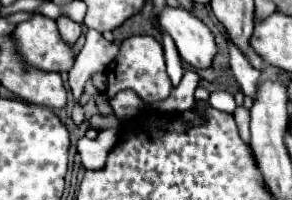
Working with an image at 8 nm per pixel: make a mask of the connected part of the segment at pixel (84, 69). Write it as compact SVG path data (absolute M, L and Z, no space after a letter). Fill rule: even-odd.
M87 29L85 37L87 37L85 47L81 49L79 57L75 59L75 65L69 71L69 81L67 81L69 89L75 97L75 109L73 109L73 115L71 115L75 125L83 125L87 121L85 113L79 105L85 83L91 79L91 75L95 71L103 71L115 59L115 55L119 51L119 47L115 43L109 43L107 39L103 39L103 35L95 29Z

